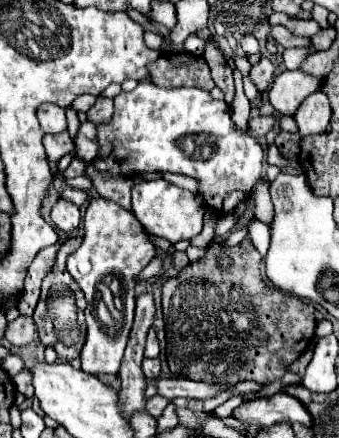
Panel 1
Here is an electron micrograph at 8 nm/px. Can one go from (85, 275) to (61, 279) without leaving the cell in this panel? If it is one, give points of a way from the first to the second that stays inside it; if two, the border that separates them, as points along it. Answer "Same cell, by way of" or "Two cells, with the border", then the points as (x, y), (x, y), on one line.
Two cells, with the border (85, 316), (87, 301), (85, 300), (84, 292), (79, 288), (72, 275), (68, 273), (68, 268), (66, 267), (69, 254), (80, 247), (83, 237)

